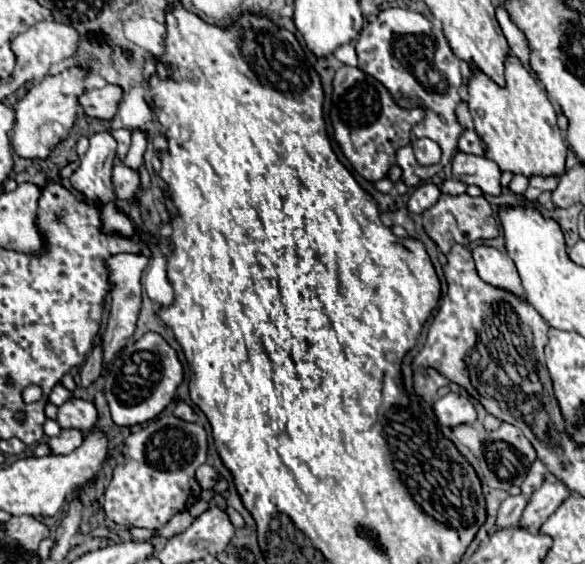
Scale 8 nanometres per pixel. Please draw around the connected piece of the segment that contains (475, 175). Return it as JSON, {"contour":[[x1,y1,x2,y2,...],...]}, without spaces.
{"contour":[[457,152,453,156,453,176,457,180,463,180,465,184,479,186,485,194,491,196,501,194,499,166,493,160,487,160,485,156]]}

